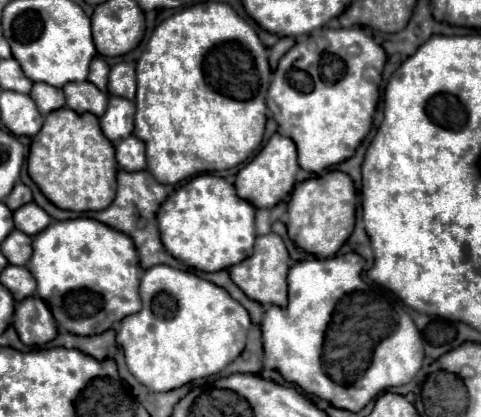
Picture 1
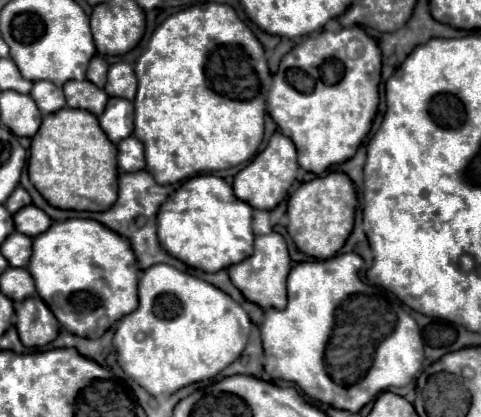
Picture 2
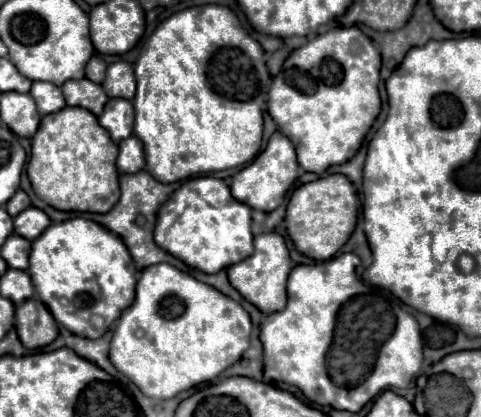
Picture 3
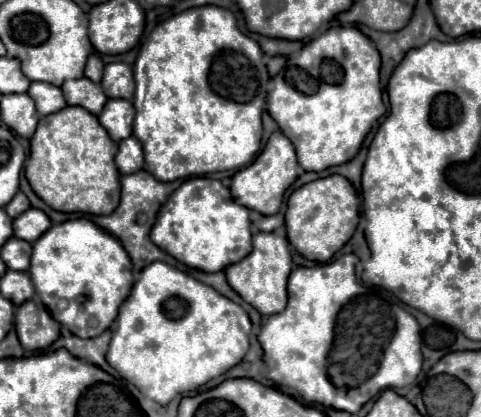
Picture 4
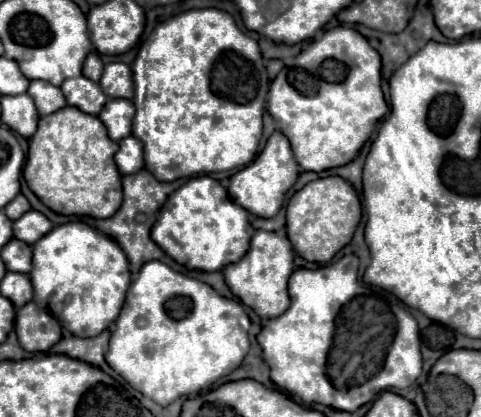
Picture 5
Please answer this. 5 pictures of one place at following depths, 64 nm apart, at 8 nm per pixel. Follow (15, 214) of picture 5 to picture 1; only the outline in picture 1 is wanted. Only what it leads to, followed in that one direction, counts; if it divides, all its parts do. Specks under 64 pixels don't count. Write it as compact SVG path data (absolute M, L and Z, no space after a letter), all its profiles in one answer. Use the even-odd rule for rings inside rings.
M18 182L18 184L14 186L14 190L10 192L10 196L4 200L4 204L8 204L8 208L12 208L12 210L16 210L16 208L28 204L28 202L32 202L32 192L30 192L30 188L24 186L22 182Z

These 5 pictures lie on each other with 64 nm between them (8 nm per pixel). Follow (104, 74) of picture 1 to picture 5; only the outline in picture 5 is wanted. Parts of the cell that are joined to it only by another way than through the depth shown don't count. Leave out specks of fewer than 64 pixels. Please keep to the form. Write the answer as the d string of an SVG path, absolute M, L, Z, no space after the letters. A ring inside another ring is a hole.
M92 52L92 54L88 54L86 56L86 60L84 60L84 68L82 68L82 74L84 76L88 76L90 80L100 80L100 76L102 76L102 68L104 68L104 64L102 64L102 60L100 60L100 56L96 54L96 52Z

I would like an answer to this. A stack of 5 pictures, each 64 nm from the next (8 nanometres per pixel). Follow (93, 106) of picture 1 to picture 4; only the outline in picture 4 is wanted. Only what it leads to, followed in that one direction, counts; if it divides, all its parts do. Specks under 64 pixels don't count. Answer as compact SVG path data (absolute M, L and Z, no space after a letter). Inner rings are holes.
M78 78L78 80L66 80L62 86L64 98L70 106L82 106L92 114L100 114L104 104L106 104L106 96L100 88L100 84L88 80L88 78Z

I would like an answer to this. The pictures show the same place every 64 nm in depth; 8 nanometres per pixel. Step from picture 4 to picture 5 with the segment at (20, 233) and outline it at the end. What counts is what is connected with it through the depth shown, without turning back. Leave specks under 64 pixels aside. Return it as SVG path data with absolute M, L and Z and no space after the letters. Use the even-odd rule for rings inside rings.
M28 210L20 220L14 222L14 238L26 244L34 244L42 236L46 236L50 230L52 230L50 220L36 210Z

